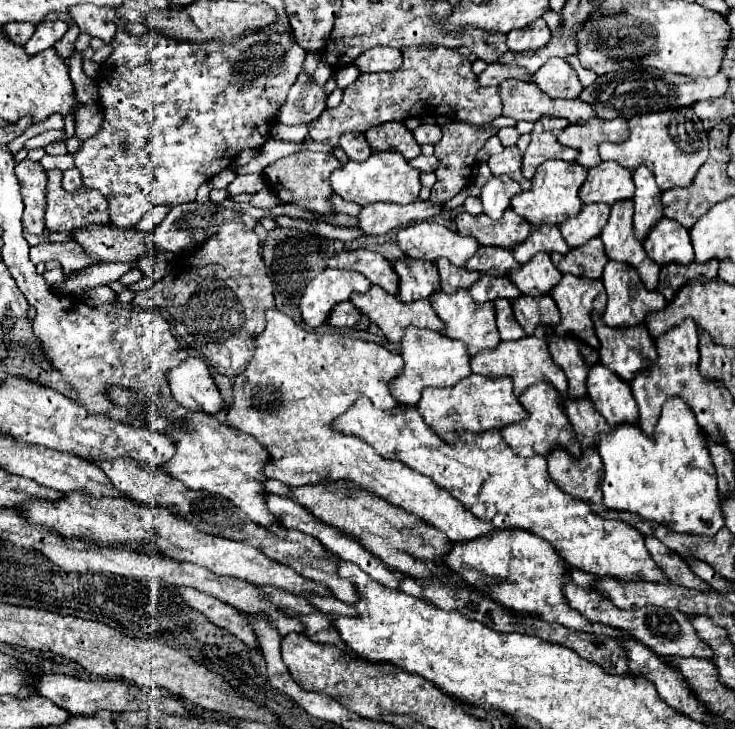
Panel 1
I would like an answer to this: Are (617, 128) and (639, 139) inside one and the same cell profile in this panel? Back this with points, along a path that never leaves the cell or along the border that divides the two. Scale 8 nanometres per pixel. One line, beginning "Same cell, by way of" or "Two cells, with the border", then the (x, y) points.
Two cells, with the border (601, 162), (599, 146), (605, 142), (611, 142), (611, 144), (618, 144), (627, 141), (627, 138), (629, 137), (628, 121)

